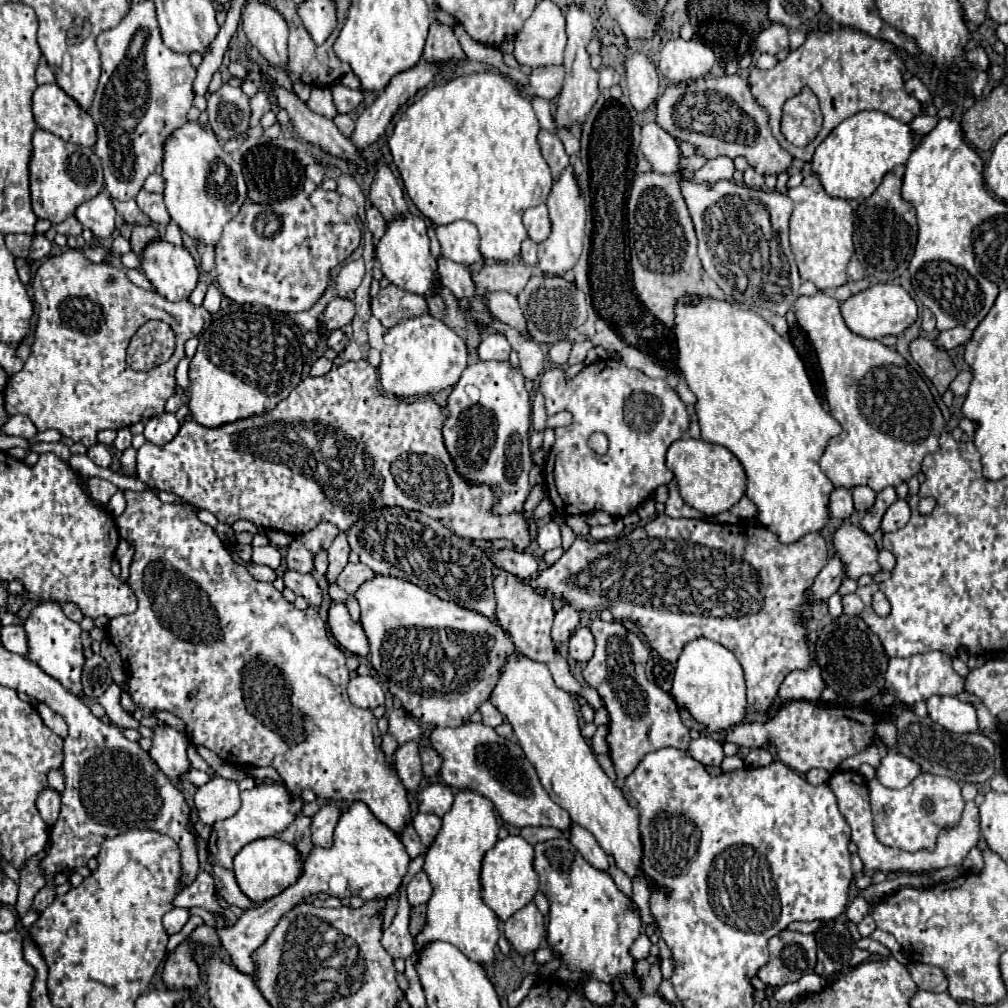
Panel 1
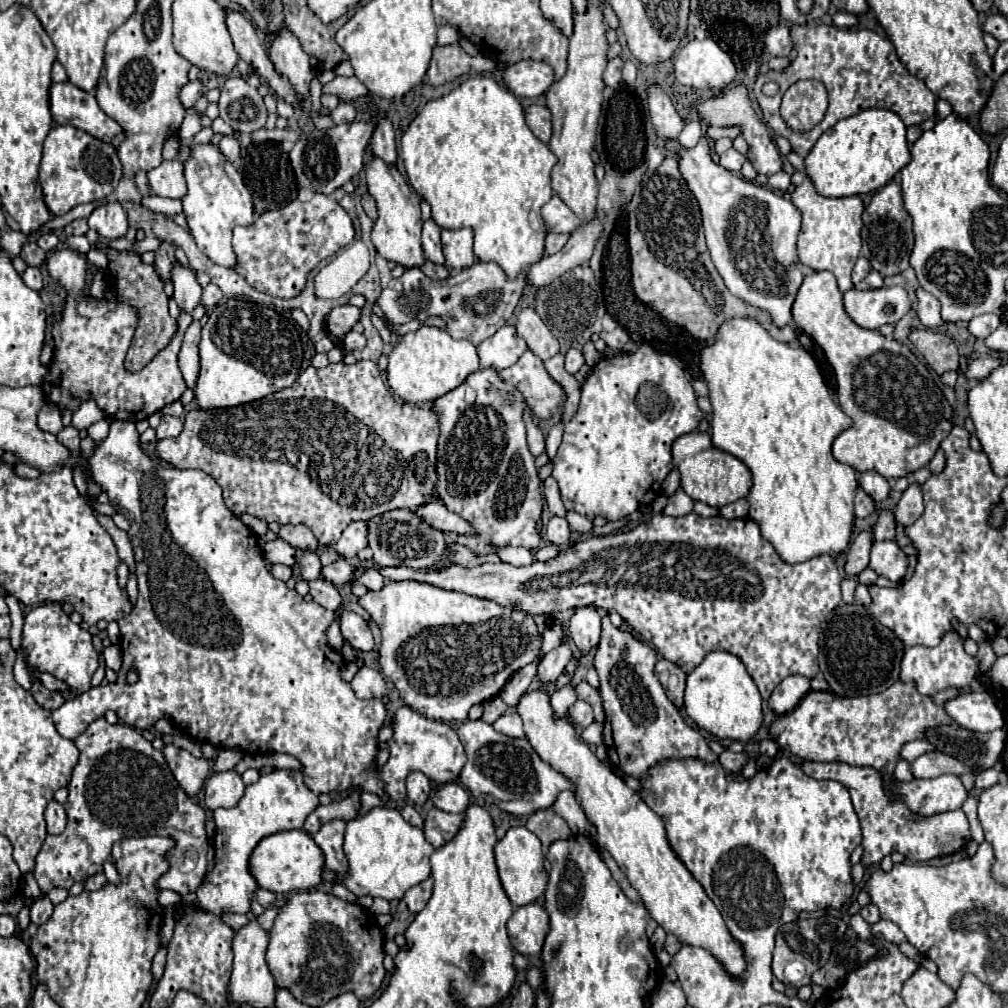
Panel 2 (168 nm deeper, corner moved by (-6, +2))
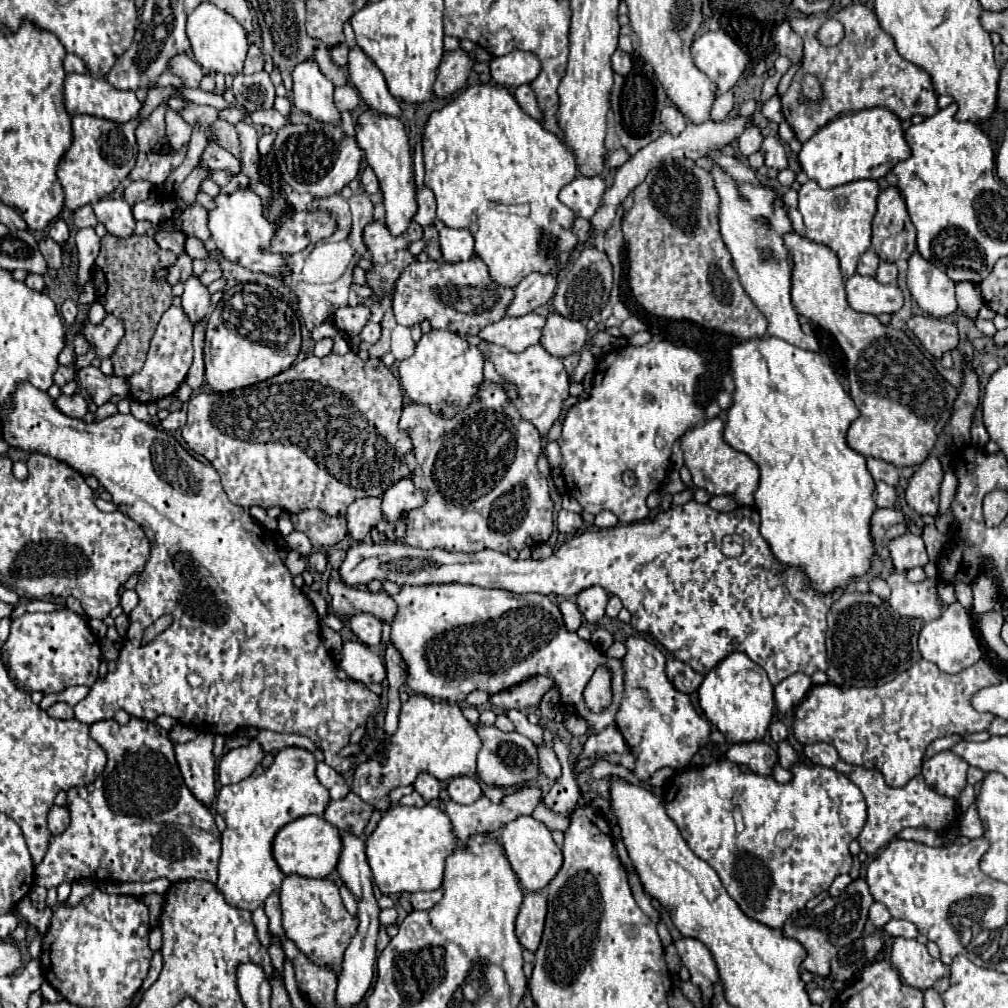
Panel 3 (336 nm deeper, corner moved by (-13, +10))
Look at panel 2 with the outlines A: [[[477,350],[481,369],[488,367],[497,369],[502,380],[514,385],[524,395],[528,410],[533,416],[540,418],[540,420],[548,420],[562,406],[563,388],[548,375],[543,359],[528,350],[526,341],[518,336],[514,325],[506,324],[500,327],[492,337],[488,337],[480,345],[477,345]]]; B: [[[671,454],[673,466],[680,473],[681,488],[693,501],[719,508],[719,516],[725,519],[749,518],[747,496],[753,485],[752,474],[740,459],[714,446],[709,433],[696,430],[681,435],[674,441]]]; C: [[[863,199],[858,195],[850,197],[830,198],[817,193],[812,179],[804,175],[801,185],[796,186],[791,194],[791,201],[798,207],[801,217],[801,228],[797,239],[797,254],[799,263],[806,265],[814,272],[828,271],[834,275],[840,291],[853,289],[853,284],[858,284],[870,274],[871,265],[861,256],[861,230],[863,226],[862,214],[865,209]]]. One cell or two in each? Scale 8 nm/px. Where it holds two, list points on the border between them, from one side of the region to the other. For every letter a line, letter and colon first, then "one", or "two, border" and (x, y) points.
A: two, border (527, 350), (512, 364), (499, 372)
B: two, border (746, 498), (740, 497), (719, 508)
C: two, border (860, 255), (856, 259), (851, 271), (853, 283)

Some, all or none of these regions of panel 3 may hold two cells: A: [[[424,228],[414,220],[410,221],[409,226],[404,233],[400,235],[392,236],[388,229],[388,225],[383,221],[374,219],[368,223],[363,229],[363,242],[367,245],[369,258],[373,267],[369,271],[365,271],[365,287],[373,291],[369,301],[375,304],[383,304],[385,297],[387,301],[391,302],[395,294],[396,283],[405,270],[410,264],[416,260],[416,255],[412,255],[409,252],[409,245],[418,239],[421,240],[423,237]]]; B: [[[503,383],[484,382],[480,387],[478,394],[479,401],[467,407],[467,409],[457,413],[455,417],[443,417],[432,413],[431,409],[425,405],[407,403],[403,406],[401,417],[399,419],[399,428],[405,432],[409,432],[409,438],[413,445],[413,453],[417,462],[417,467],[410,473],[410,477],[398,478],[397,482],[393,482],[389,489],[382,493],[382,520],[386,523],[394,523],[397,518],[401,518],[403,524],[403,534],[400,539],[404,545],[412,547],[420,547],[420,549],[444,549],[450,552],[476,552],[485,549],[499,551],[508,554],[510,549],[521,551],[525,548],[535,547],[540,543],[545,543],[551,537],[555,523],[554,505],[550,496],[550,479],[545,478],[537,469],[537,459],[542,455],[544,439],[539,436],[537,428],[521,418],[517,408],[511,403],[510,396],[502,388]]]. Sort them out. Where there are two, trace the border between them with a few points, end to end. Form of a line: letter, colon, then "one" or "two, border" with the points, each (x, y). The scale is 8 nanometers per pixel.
A: one
B: two, border (410, 477), (409, 479), (422, 493), (423, 500), (416, 508), (404, 511), (400, 517)

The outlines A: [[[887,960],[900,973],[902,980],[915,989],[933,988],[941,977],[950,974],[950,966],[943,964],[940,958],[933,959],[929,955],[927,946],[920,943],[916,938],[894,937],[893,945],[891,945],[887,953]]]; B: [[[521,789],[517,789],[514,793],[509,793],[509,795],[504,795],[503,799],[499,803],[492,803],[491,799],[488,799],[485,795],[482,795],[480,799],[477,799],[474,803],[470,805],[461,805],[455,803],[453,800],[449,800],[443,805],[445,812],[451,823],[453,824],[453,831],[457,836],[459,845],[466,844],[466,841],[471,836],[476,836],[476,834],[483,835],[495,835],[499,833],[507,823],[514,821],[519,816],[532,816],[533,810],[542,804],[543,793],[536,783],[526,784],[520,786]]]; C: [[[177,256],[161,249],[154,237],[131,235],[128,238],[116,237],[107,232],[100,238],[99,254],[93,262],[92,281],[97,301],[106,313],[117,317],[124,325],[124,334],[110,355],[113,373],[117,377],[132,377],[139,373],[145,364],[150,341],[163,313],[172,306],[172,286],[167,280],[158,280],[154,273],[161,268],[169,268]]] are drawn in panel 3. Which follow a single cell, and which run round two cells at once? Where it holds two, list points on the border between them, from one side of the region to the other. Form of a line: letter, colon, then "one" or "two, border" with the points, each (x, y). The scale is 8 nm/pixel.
A: one
B: one
C: one

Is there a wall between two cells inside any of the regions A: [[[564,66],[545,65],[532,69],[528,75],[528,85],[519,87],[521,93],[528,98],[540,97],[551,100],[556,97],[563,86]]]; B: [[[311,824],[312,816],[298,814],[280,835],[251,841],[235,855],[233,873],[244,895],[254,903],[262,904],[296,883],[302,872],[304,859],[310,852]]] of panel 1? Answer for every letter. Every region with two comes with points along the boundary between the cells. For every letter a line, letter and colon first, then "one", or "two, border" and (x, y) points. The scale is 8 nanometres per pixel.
A: one
B: two, border (276, 837), (290, 842), (303, 859)

